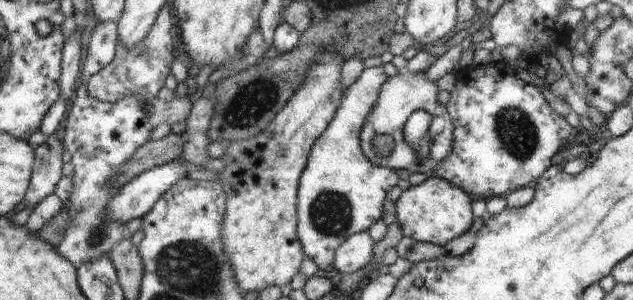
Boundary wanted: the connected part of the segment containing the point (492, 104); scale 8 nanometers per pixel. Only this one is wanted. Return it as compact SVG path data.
M504 61L476 67L474 73L462 75L446 107L454 125L452 153L448 153L448 159L442 161L436 171L432 169L430 176L448 181L475 199L486 201L490 197L506 196L515 190L533 186L552 166L556 152L564 148L575 134L567 121L546 102L540 89L518 79L515 70Z

